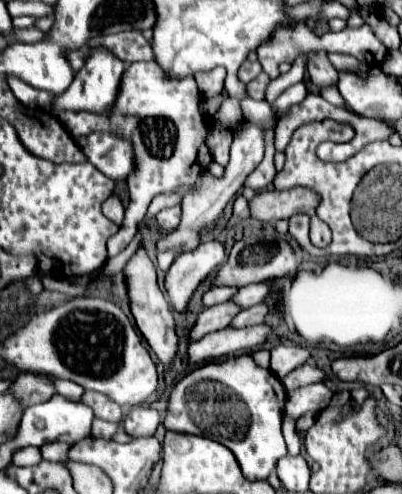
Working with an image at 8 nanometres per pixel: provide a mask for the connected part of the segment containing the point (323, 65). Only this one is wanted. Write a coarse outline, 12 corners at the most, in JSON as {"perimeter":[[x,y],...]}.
{"perimeter":[[308,54],[308,74],[318,88],[338,82],[328,54]]}

